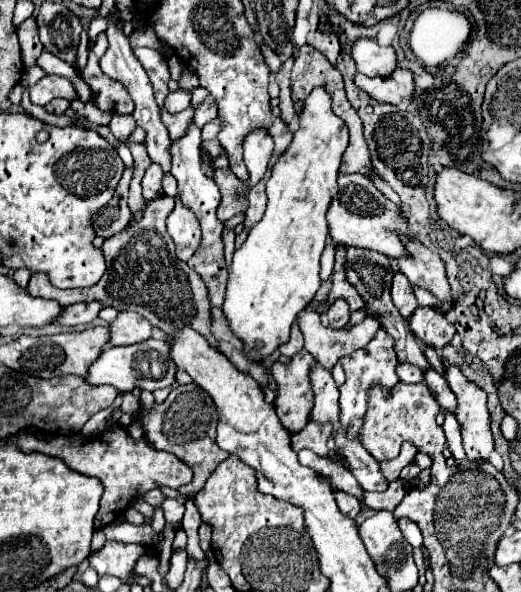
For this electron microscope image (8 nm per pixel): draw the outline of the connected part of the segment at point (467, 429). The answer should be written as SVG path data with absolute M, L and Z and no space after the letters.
M443 358L445 380L457 396L457 420L461 422L463 448L471 460L487 460L493 450L493 436L489 428L487 394L467 376L461 368Z

